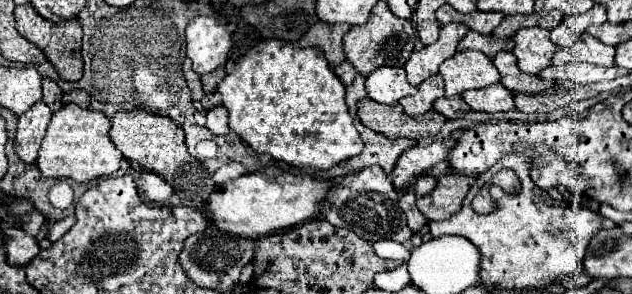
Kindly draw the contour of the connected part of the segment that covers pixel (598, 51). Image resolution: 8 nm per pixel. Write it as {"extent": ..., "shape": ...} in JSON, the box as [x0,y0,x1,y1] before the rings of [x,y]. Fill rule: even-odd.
{"extent":[551,33,615,67],"shape":[[[583,33],[569,49],[557,49],[551,63],[561,65],[567,61],[585,61],[603,67],[615,65],[615,47],[609,47],[589,33]]]}

